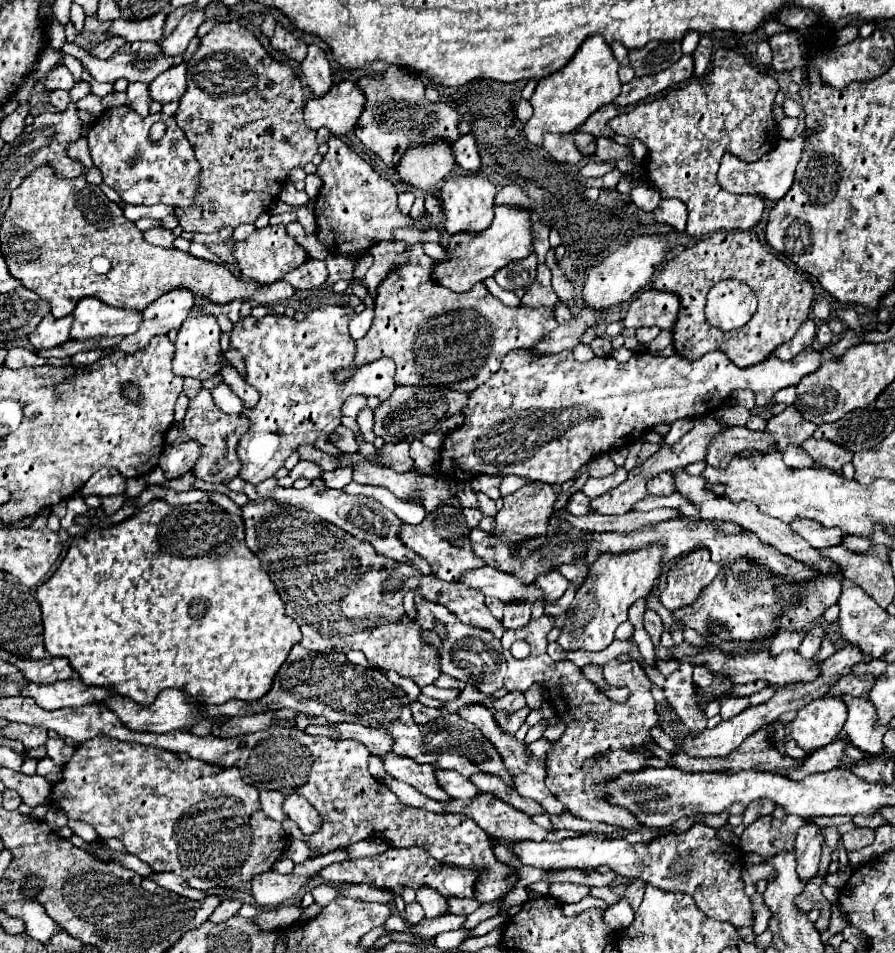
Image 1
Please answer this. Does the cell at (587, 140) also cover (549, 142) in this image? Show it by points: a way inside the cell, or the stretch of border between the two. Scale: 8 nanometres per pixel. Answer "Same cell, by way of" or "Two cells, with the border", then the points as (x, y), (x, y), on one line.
Two cells, with the border (574, 133), (575, 146), (579, 148), (579, 150), (583, 152), (584, 155), (587, 155), (591, 158)

